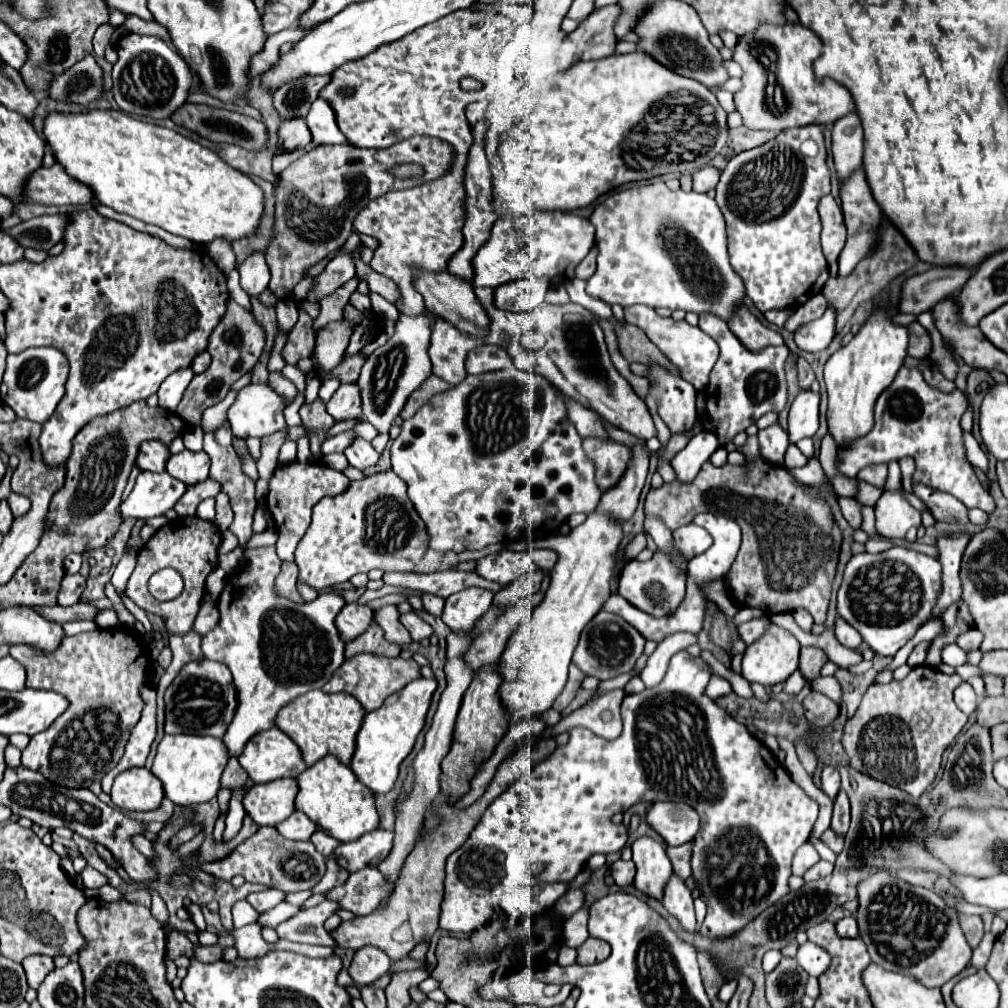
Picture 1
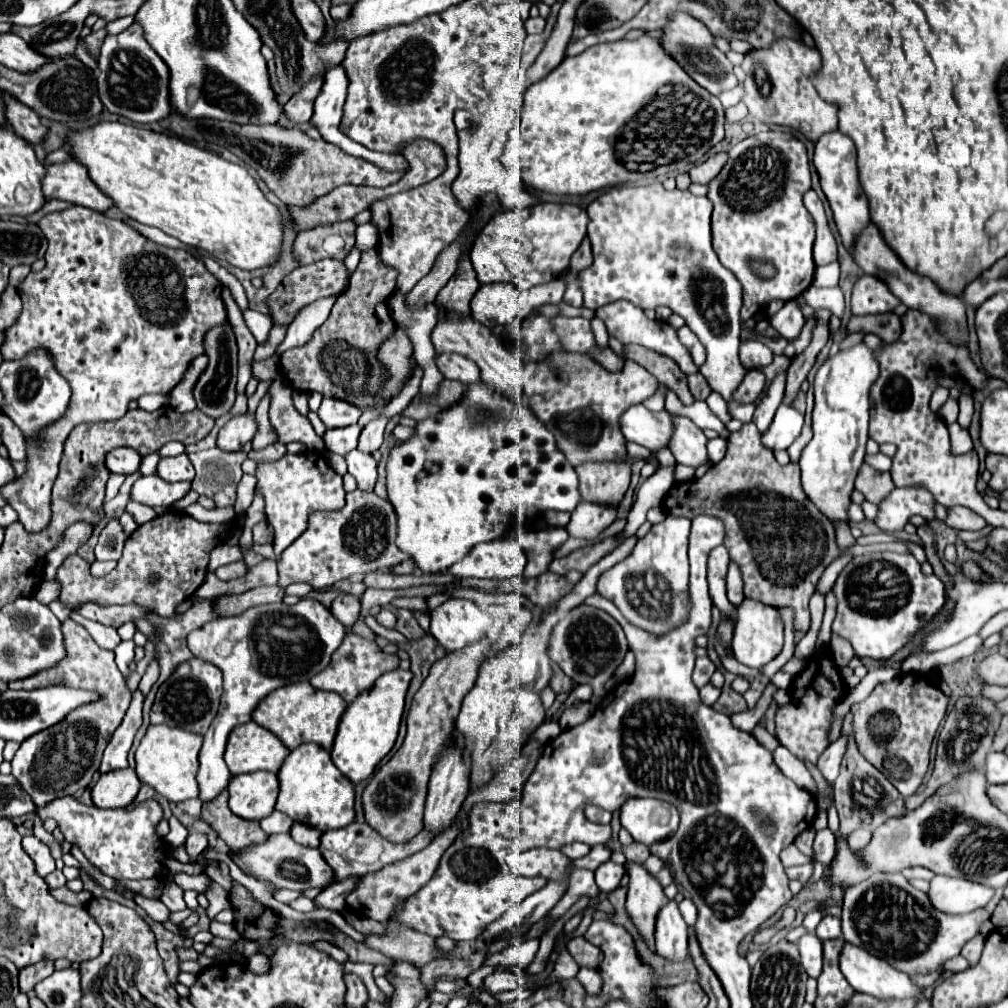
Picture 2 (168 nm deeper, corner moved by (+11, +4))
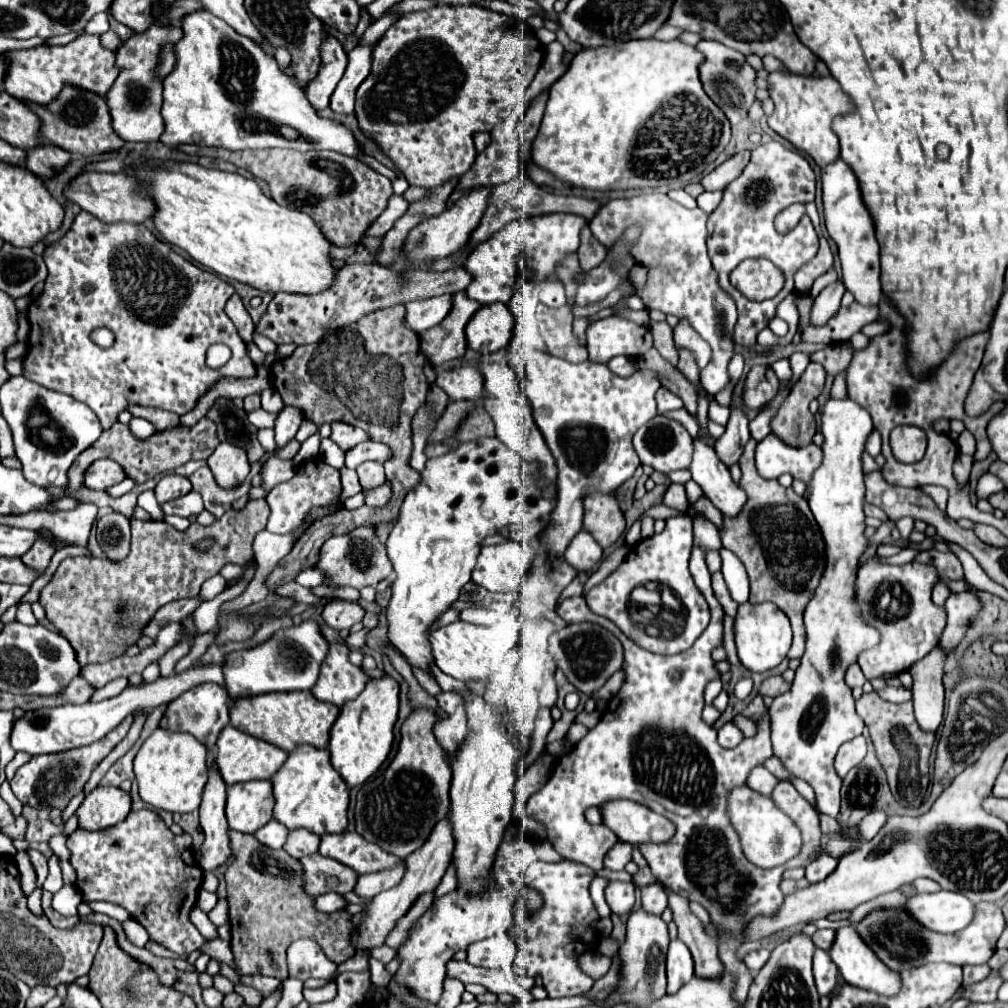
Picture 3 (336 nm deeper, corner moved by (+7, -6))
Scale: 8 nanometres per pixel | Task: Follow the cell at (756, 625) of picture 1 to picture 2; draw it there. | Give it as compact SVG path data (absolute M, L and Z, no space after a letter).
M722 545L714 549L714 553L708 555L708 585L710 585L710 597L714 601L714 605L722 611L722 617L734 617L736 615L736 607L728 601L726 595L726 571L728 571L727 549Z

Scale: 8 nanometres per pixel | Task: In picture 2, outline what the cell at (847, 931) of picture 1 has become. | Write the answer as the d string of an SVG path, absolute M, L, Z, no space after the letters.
M826 915L826 917L818 923L818 927L816 927L816 935L818 935L822 941L826 941L826 939L840 939L840 937L842 937L840 919Z

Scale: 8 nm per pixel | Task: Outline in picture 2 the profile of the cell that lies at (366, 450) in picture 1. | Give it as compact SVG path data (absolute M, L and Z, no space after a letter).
M354 449L346 455L346 463L348 463L348 473L358 481L358 489L372 491L378 479L374 457L372 455L366 457L362 451Z

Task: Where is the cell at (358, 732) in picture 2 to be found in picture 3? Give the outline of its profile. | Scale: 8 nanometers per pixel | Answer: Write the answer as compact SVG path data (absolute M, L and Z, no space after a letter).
M392 677L370 679L366 689L352 701L344 703L340 715L330 731L330 759L340 777L350 785L362 785L368 777L372 777L386 757L392 751L394 743L394 725L398 721L400 707L400 685Z

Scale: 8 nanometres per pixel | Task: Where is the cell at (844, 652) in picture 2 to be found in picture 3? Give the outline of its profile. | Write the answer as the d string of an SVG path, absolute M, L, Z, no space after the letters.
M852 663L850 667L848 667L848 671L846 671L846 683L850 685L850 687L856 687L856 685L864 685L866 683L866 677L862 675L862 669L858 667L858 663Z

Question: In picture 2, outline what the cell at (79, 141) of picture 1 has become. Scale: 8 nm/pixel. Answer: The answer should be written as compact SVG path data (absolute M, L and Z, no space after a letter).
M98 123L90 129L84 129L82 133L74 131L68 135L68 143L72 145L74 159L86 165L92 181L100 187L100 191L116 201L116 207L130 219L142 225L158 227L166 235L206 251L214 259L228 261L238 269L254 271L272 267L280 261L284 217L278 207L264 197L252 175L242 165L230 163L216 153L184 143L174 135L122 123Z

